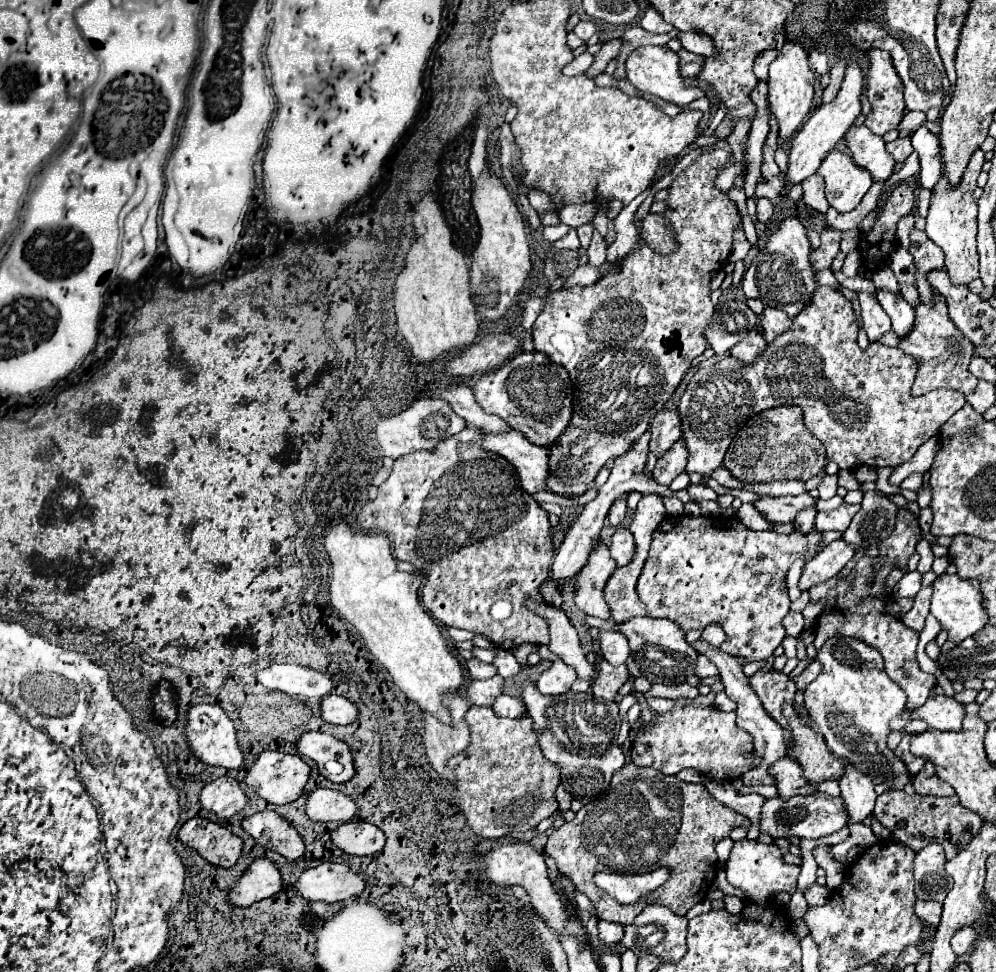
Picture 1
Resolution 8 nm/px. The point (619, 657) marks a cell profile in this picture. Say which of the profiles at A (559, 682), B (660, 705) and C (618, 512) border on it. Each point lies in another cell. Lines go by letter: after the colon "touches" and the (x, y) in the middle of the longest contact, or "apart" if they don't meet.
A: apart
B: apart
C: apart

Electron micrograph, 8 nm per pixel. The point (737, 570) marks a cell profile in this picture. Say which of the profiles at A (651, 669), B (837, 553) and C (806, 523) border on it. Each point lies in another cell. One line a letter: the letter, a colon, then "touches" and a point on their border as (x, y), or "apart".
A: touches (667, 619)
B: touches (814, 555)
C: touches (802, 533)

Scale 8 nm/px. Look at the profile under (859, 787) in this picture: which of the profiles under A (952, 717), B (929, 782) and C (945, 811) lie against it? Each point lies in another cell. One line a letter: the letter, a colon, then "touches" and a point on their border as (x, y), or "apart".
A: apart
B: apart
C: touches (874, 804)

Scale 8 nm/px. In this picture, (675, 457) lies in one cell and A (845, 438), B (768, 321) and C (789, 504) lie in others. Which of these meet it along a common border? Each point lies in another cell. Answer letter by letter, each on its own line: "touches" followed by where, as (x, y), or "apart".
A: touches (687, 453)
B: apart
C: apart

